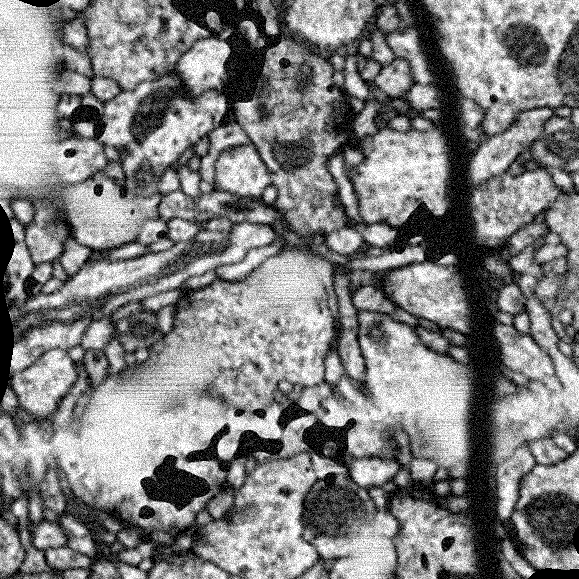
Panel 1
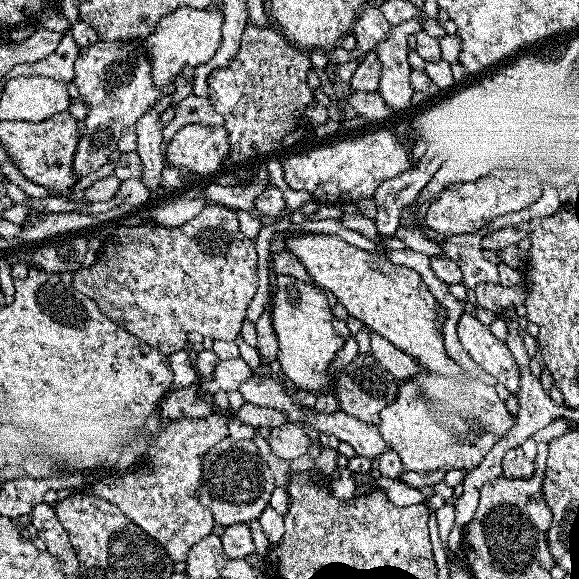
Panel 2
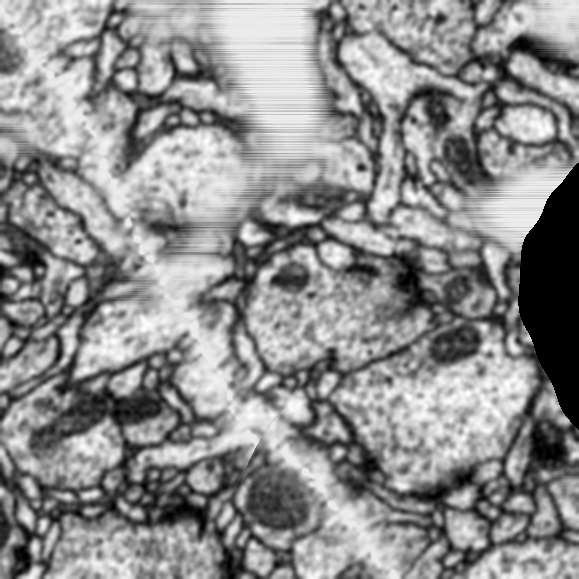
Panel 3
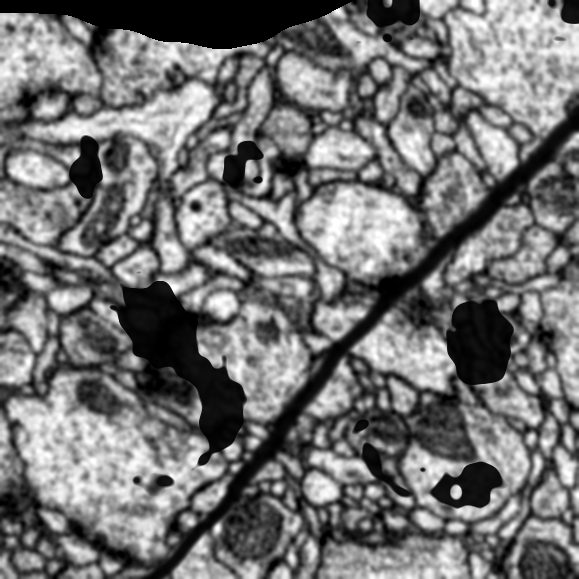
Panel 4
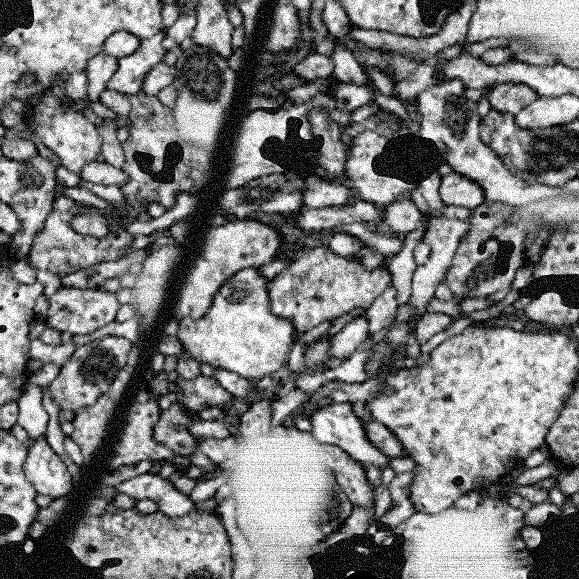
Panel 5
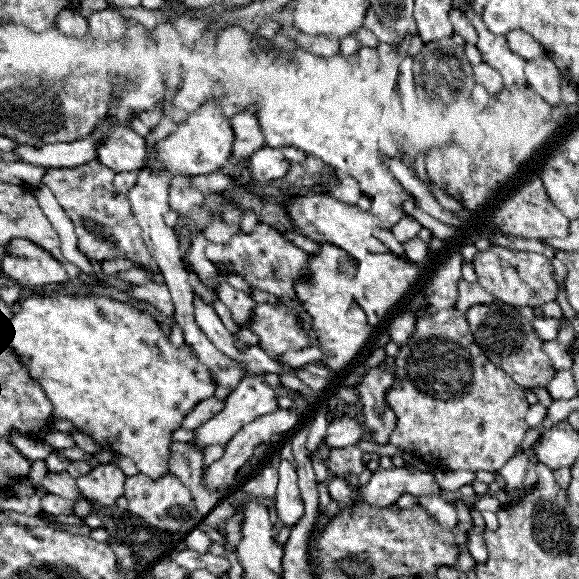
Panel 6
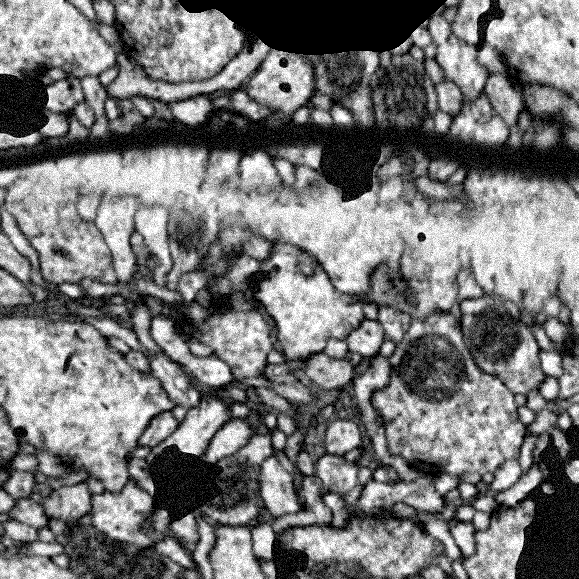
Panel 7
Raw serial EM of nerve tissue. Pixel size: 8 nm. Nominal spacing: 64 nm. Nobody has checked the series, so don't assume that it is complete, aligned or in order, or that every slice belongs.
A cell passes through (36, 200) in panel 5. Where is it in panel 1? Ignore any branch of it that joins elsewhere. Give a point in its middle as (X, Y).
(564, 147)

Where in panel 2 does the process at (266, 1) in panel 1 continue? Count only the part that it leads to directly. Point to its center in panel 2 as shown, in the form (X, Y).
(256, 17)

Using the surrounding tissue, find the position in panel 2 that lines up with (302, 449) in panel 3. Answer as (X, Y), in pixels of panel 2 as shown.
(190, 431)

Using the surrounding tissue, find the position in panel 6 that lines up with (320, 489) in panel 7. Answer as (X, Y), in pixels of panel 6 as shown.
(327, 483)

